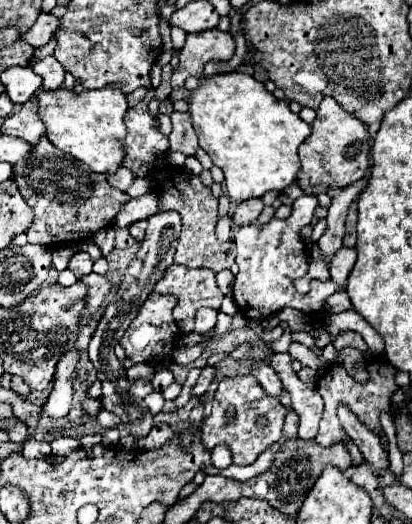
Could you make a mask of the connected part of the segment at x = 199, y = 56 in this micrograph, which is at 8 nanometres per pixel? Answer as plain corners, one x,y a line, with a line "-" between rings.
214,28
208,32
200,32
200,34
188,34
184,48
178,52
180,64
178,64
178,68
174,68
172,78
170,78
172,90
184,90
186,88
184,82
188,76
202,76
202,70
210,60
228,62
232,56
234,56
234,38
230,32
220,32
218,28

